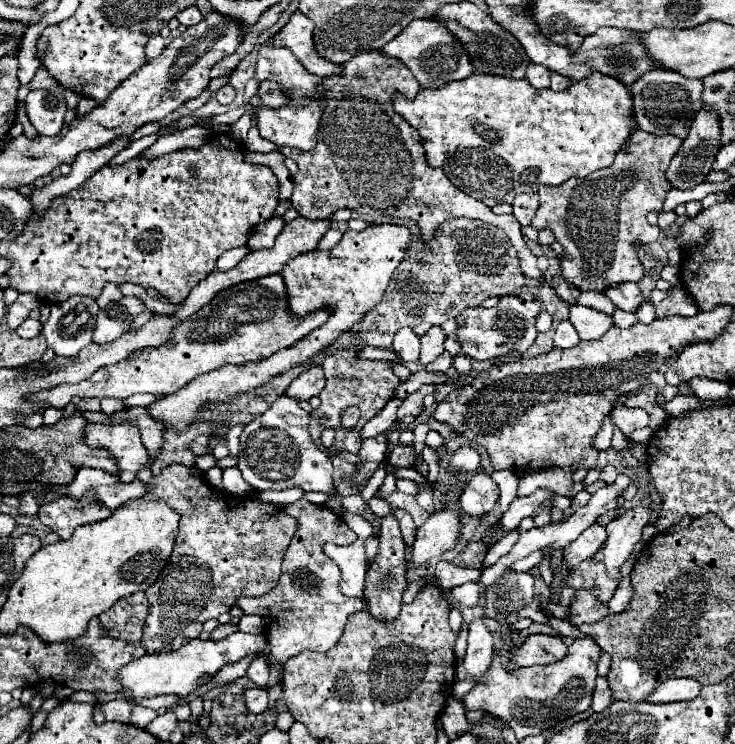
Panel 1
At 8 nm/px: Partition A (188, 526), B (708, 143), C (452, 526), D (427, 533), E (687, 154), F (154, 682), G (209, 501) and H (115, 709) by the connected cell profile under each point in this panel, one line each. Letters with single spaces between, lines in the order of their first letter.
A G
B E
C D
F
H

